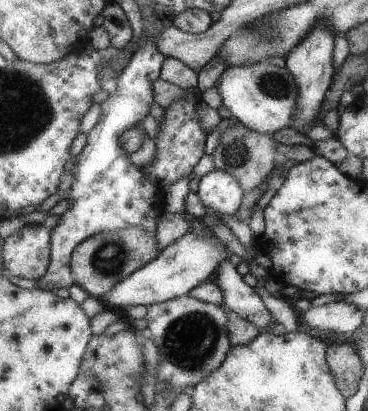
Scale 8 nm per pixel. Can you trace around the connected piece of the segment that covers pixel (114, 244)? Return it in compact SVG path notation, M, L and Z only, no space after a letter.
M126 227L117 231L100 231L75 248L71 266L76 276L76 283L86 289L92 297L103 302L106 293L109 293L121 280L124 280L151 260L156 259L160 252L156 233L148 232L144 227Z

